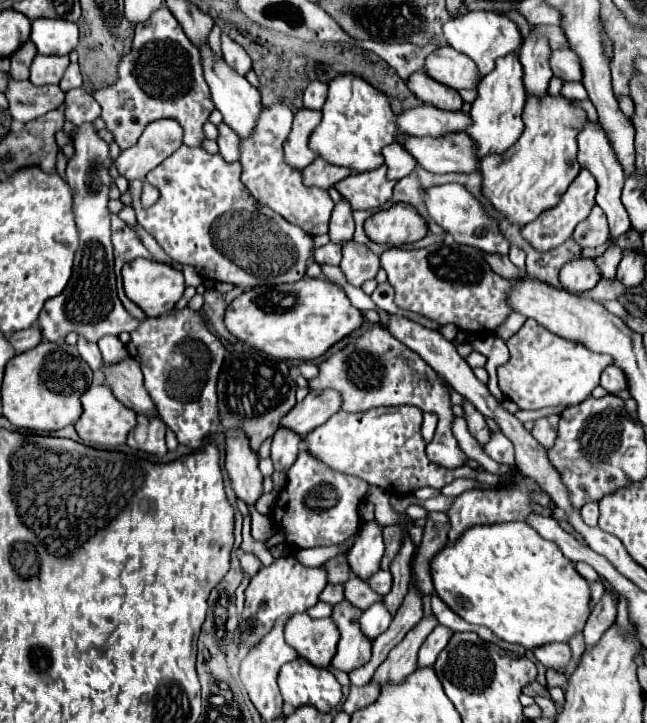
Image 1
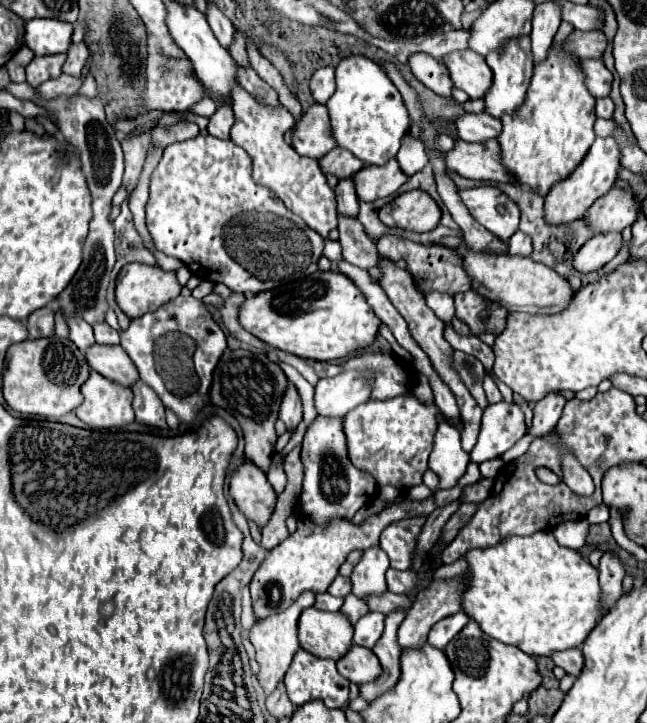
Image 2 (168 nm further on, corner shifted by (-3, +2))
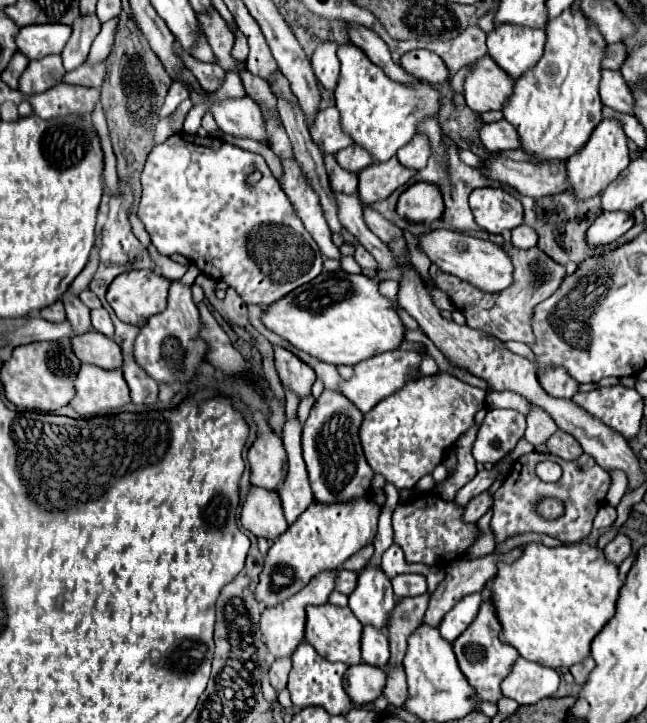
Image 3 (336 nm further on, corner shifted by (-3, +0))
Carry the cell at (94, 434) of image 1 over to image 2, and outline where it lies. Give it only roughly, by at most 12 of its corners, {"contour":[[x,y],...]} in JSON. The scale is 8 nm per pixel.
{"contour":[[90,372],[74,410],[92,430],[134,420],[132,390]]}

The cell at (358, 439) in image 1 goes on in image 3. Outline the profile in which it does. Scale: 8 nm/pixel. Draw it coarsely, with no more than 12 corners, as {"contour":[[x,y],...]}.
{"contour":[[444,372],[364,414],[368,466],[398,490],[474,424],[486,390]]}

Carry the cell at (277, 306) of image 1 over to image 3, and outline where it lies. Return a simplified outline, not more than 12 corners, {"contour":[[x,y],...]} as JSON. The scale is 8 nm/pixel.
{"contour":[[324,270],[262,310],[322,362],[396,350],[394,306],[366,278]]}

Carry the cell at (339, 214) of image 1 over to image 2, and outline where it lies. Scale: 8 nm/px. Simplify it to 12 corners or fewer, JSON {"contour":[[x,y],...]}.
{"contour":[[352,178],[338,180],[338,214],[356,216],[358,196]]}

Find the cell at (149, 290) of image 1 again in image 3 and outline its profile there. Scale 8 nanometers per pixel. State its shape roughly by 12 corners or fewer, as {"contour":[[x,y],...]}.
{"contour":[[154,270],[122,272],[106,300],[122,322],[144,326],[166,308],[170,284]]}

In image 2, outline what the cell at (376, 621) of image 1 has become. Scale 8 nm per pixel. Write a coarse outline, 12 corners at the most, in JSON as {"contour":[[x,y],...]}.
{"contour":[[368,612],[354,626],[354,644],[374,648],[384,614]]}

